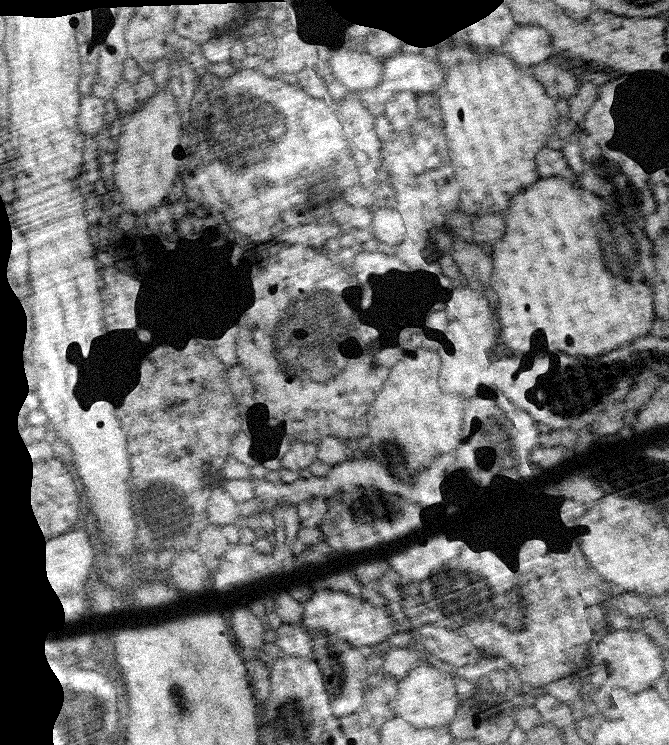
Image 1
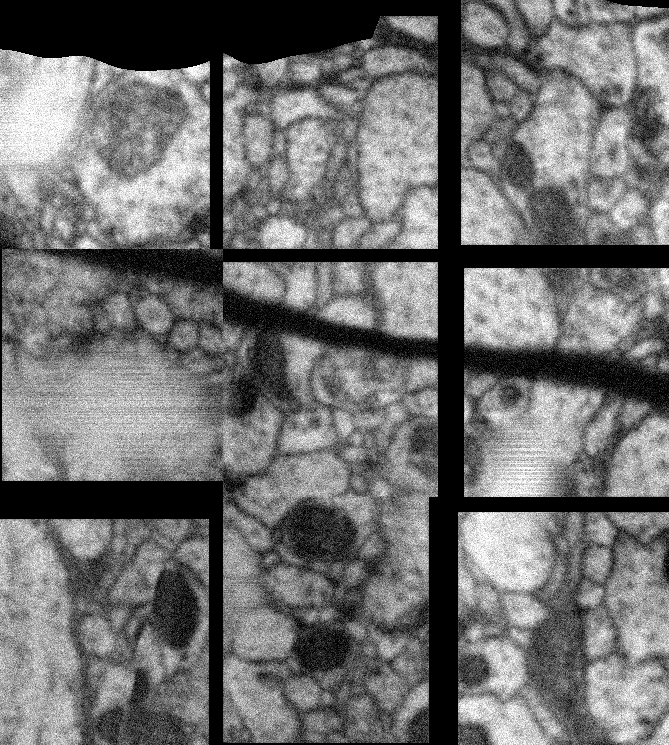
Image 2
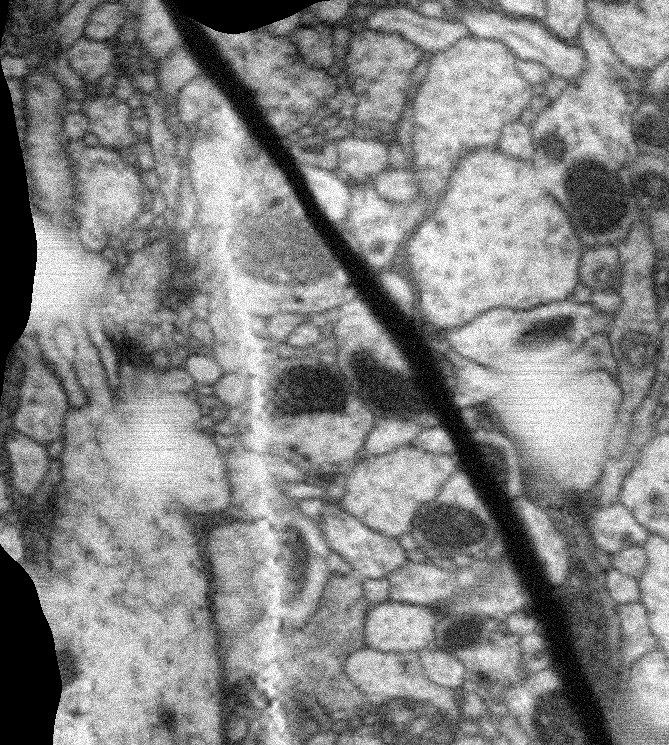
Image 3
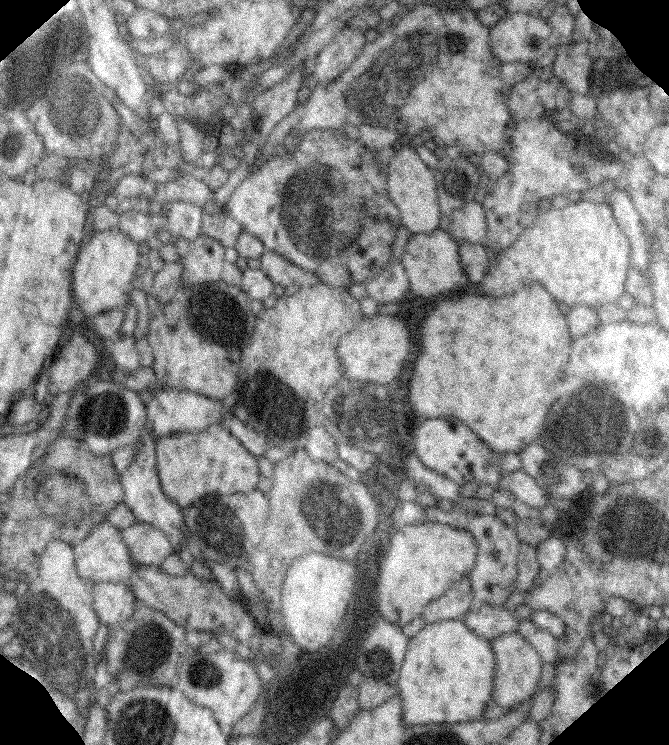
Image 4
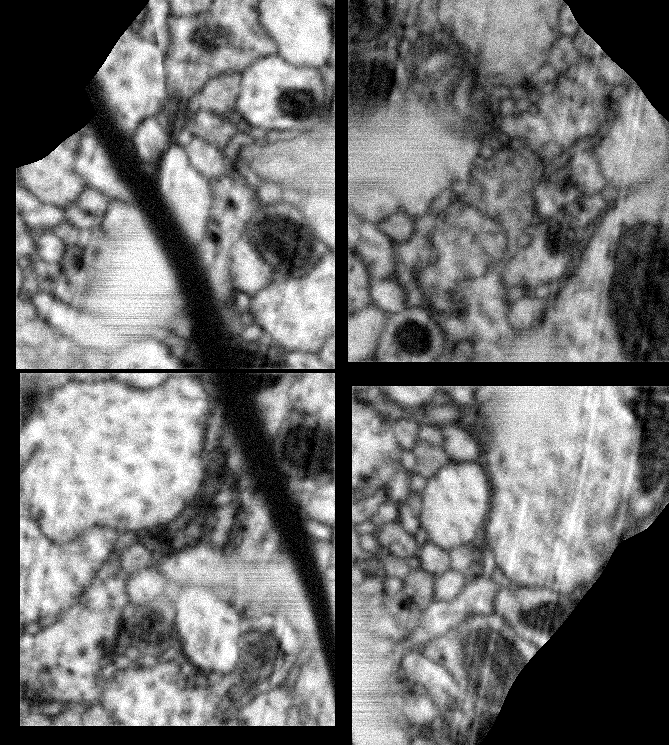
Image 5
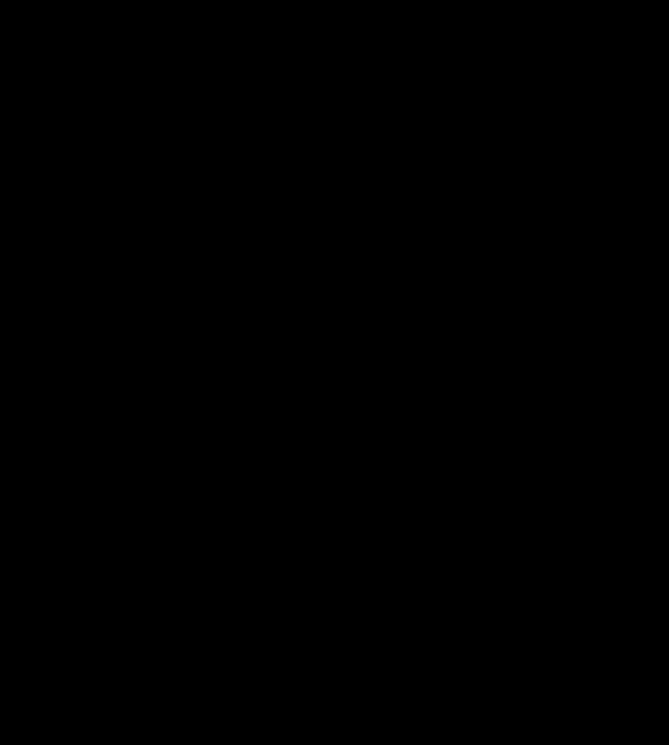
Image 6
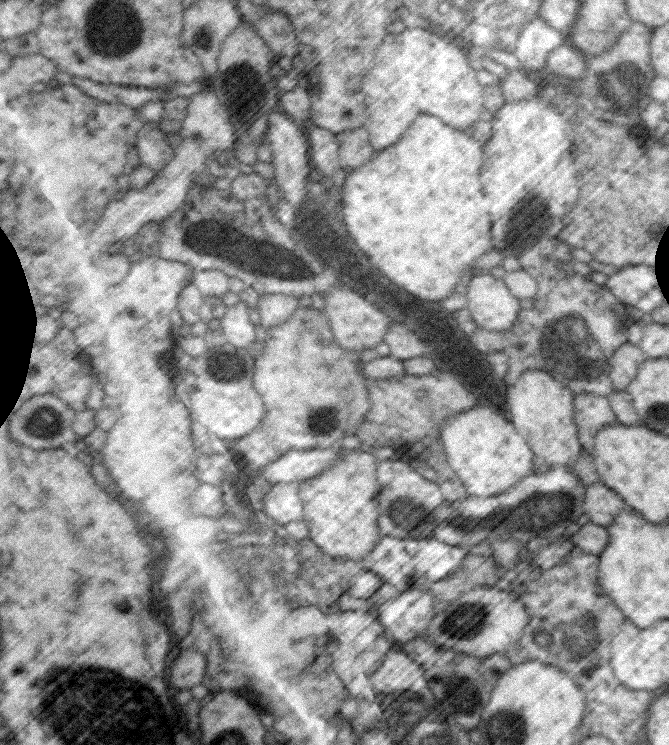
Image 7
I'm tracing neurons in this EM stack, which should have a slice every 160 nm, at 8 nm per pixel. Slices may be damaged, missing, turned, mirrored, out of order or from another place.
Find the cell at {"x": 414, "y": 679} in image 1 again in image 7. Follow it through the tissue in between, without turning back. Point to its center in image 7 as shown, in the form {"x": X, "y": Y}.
{"x": 355, "y": 643}

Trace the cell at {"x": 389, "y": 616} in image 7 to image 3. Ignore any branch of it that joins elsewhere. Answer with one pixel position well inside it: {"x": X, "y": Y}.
{"x": 444, "y": 671}

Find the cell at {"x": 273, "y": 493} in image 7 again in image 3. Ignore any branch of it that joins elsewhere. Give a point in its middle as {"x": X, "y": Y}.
{"x": 388, "y": 435}

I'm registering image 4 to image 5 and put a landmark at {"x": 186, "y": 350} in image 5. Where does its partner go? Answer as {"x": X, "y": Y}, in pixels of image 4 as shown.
{"x": 405, "y": 464}

